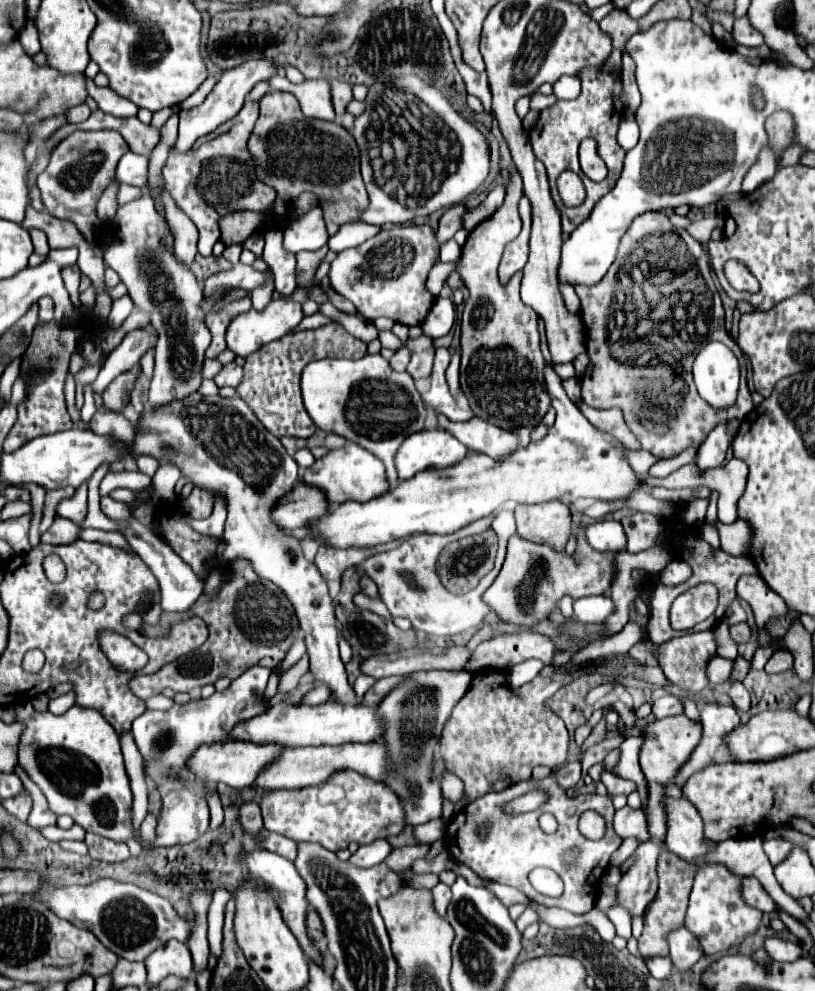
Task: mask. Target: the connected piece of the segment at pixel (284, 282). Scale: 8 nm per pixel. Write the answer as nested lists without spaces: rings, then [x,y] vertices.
[[[267,231],[265,233],[265,251],[263,251],[262,259],[269,265],[269,269],[275,275],[275,283],[277,283],[277,291],[281,295],[291,295],[293,289],[297,287],[297,279],[295,279],[295,255],[283,249],[281,243],[281,231]]]

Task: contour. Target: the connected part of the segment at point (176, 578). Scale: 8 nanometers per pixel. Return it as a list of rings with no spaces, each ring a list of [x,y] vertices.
[[[110,496],[101,497],[100,506],[103,513],[109,518],[118,521],[121,524],[119,533],[127,539],[127,543],[131,545],[131,549],[147,563],[147,567],[153,571],[153,575],[157,577],[159,585],[161,585],[161,611],[169,611],[169,613],[185,613],[191,609],[191,605],[199,599],[199,595],[203,593],[203,581],[193,575],[193,571],[183,563],[183,559],[171,551],[171,547],[159,539],[151,527],[139,523],[131,509],[123,502],[118,502]]]

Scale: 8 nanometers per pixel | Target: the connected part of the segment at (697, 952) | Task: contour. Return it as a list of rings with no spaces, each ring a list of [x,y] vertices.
[[[677,927],[667,933],[669,959],[675,971],[689,971],[703,955],[699,941],[687,927]]]

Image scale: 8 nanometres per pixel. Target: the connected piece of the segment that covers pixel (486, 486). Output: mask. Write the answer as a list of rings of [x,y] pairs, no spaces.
[[[547,365],[545,379],[557,419],[541,441],[529,443],[503,459],[491,459],[485,453],[475,453],[451,467],[421,471],[411,479],[401,481],[387,495],[367,503],[333,505],[329,515],[311,523],[311,529],[319,533],[317,539],[337,549],[355,545],[371,547],[393,539],[405,539],[415,533],[455,533],[505,505],[535,505],[555,499],[561,501],[563,497],[569,501],[623,501],[635,491],[641,491],[643,479],[627,463],[625,445],[613,435],[593,427],[583,417],[577,405],[565,395],[561,379],[555,375],[551,365]]]

